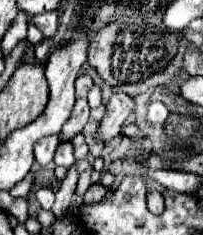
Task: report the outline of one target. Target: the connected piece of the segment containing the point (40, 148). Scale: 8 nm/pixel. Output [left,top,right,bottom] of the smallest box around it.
[33,136,58,166]

